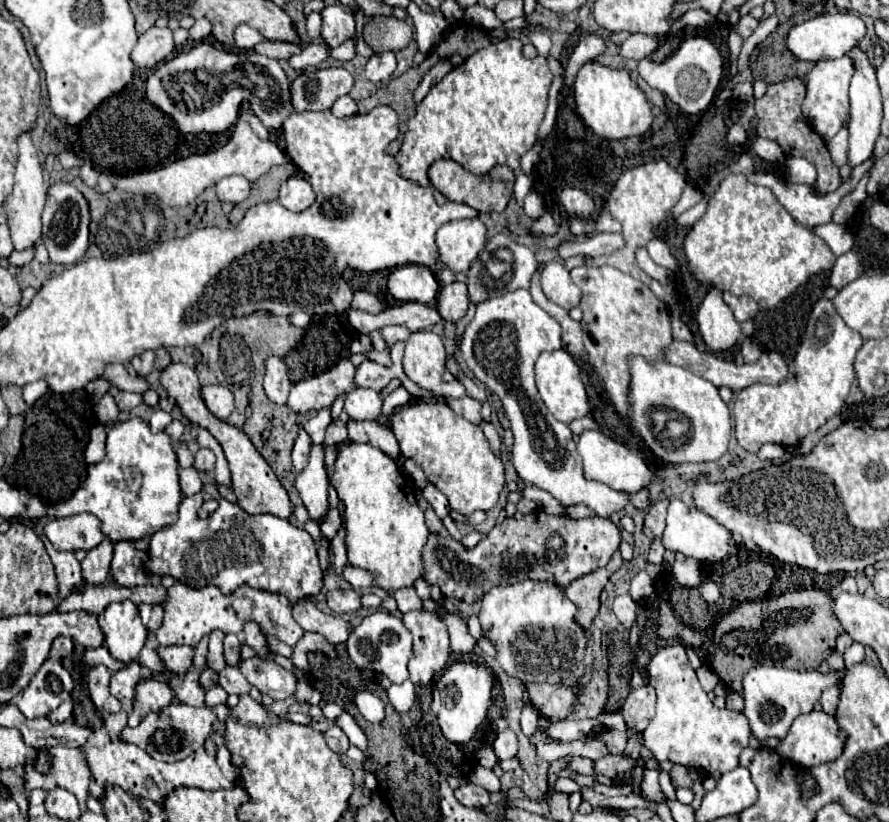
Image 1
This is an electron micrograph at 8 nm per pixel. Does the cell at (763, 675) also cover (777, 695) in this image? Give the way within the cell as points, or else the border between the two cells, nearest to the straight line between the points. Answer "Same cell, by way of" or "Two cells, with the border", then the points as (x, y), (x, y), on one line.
Same cell, by way of (767, 685)

